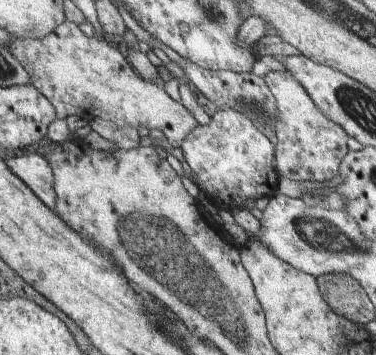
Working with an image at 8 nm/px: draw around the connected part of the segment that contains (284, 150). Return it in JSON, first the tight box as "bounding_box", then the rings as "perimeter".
{"bounding_box":[264,70,350,185],"perimeter":[[[287,70],[269,72],[264,79],[278,106],[276,130],[278,143],[274,167],[279,178],[290,176],[316,185],[331,180],[339,174],[341,166],[339,162],[349,151],[350,137],[336,122],[324,116],[307,91]]]}

